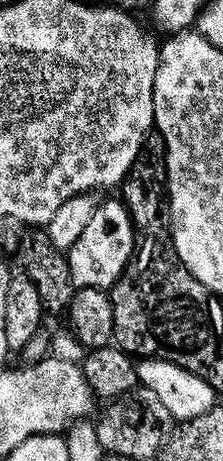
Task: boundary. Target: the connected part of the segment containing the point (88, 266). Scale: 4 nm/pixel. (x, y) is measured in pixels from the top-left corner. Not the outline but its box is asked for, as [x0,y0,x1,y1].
[64,201,136,290]

